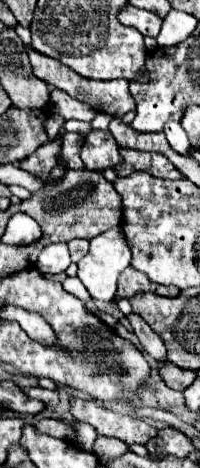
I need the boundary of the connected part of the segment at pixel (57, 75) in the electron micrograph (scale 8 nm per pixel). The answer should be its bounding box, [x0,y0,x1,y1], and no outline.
[29,49,135,117]

